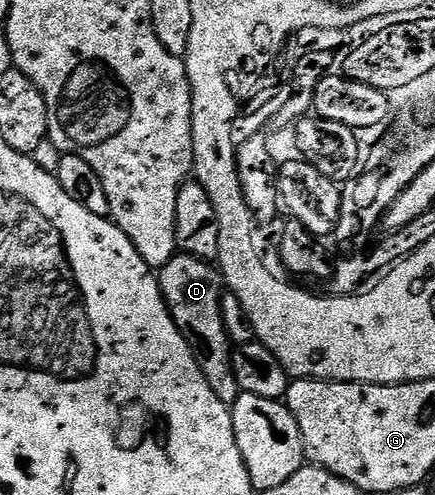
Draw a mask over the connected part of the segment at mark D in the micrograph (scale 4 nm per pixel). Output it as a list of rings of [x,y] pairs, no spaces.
[[[174,255],[159,271],[161,293],[165,296],[165,306],[179,327],[183,339],[191,347],[197,365],[203,371],[211,391],[219,395],[223,404],[232,407],[236,403],[239,390],[233,374],[231,342],[221,318],[223,278],[208,261],[197,257]]]

